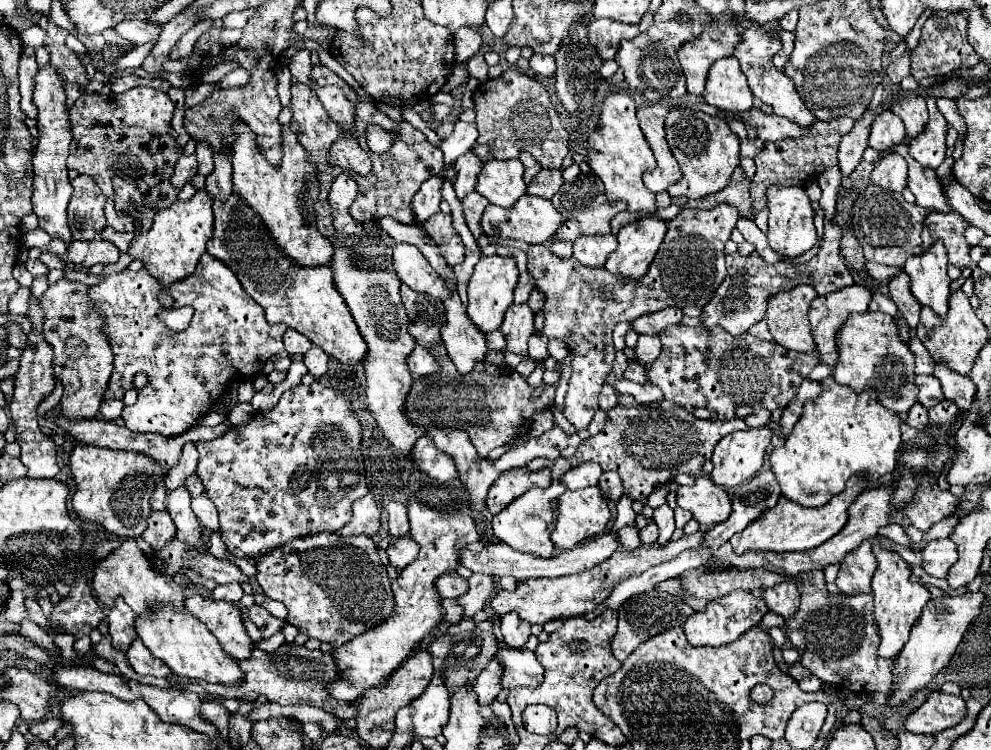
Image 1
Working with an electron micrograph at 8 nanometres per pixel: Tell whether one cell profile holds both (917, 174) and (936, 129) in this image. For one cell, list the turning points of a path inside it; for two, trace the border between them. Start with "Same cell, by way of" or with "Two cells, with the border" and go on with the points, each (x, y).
Two cells, with the border (908, 141), (909, 153), (911, 154), (911, 157), (913, 157), (915, 161), (918, 161), (924, 168), (935, 170)

